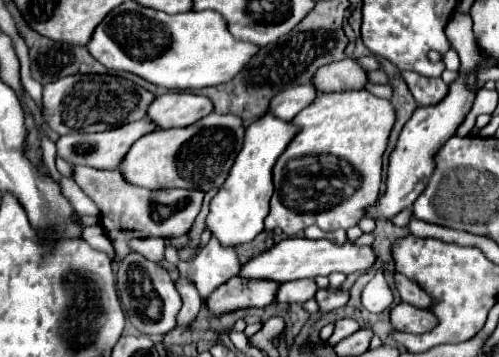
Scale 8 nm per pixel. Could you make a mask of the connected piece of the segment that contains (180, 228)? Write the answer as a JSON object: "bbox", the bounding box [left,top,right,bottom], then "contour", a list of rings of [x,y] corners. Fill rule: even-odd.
{"bbox":[72,165,204,261],"contour":[[[72,165],[72,177],[80,185],[80,189],[96,203],[100,211],[100,225],[114,247],[114,261],[122,261],[130,249],[132,239],[146,239],[146,237],[172,237],[184,235],[190,231],[196,215],[200,213],[204,193],[190,191],[190,189],[146,189],[134,183],[122,181],[122,173],[112,169],[94,169],[86,165]],[[162,207],[170,209],[170,215],[162,215]]]}

